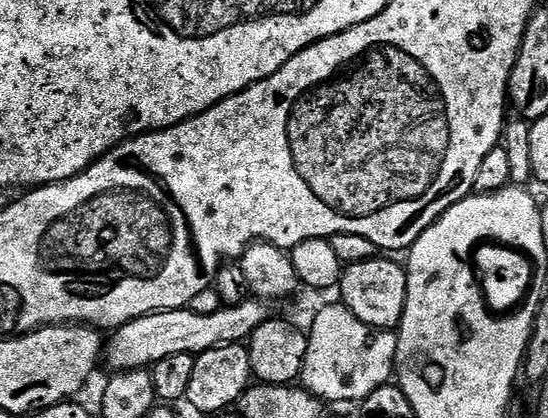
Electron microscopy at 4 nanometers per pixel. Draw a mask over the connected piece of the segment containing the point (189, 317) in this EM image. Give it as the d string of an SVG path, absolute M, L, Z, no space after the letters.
M257 298L243 299L240 304L231 304L216 310L216 314L196 314L189 307L177 308L171 312L152 312L149 316L137 316L135 320L127 320L121 328L113 333L114 336L105 341L104 360L111 364L114 372L125 372L128 368L149 369L160 358L168 358L168 354L192 354L207 352L222 344L240 344L249 341L250 335L268 318L267 305Z

